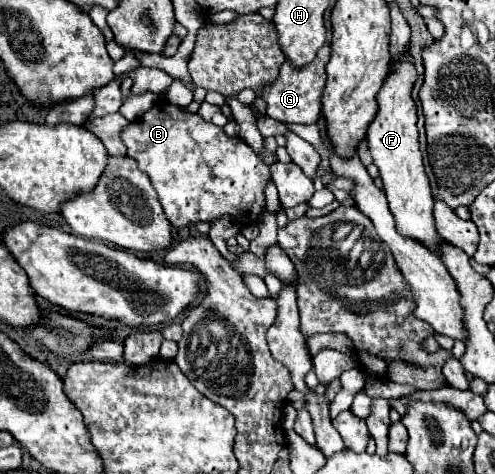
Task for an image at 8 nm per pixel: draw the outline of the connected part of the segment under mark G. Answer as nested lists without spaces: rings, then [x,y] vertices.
[[[324,43],[318,49],[316,59],[306,67],[294,67],[288,61],[284,61],[284,65],[280,67],[278,79],[274,83],[268,83],[260,95],[266,101],[266,115],[284,123],[302,123],[302,125],[316,123],[320,117],[320,97],[326,83],[324,67],[328,59],[330,59],[330,49],[328,49],[328,43]]]

